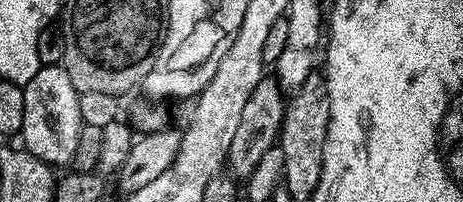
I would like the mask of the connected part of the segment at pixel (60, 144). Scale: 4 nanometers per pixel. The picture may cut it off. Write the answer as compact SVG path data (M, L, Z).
M43 65L24 86L24 123L20 134L21 144L36 159L51 167L69 166L74 160L76 143L82 130L79 91L72 87L66 70L61 65Z

